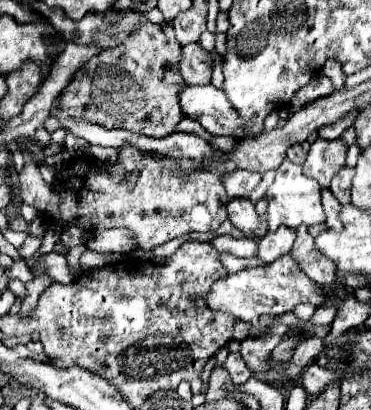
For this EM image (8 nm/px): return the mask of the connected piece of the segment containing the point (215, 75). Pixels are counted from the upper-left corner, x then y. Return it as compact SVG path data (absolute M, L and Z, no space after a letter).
M212 52L213 60L214 60L214 67L212 71L212 84L217 88L222 90L223 89L223 81L224 76L222 72L222 61L221 57L218 53Z

